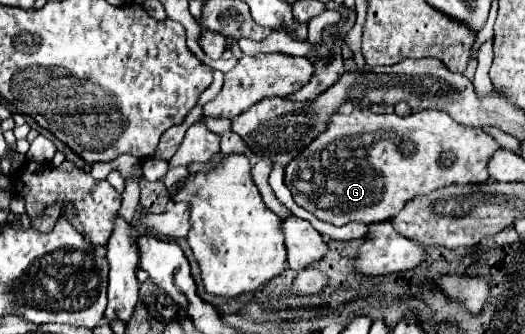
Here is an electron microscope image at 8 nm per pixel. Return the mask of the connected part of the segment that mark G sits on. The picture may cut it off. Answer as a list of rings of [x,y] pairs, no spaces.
[[[353,109],[349,115],[343,115],[343,113],[335,113],[329,123],[327,123],[327,129],[323,133],[319,133],[287,167],[285,167],[285,185],[289,187],[295,203],[299,207],[303,207],[305,211],[313,213],[317,219],[321,221],[327,221],[327,223],[333,223],[337,227],[341,225],[347,225],[351,221],[359,221],[359,223],[379,223],[379,221],[389,221],[393,219],[399,209],[413,197],[417,195],[425,195],[425,193],[431,193],[435,189],[441,189],[441,187],[447,187],[447,185],[455,185],[455,183],[485,183],[489,181],[489,171],[487,171],[487,163],[489,159],[493,157],[493,153],[497,149],[503,149],[491,135],[487,135],[483,129],[477,129],[477,127],[465,127],[465,125],[459,125],[455,119],[449,117],[449,113],[443,113],[443,111],[437,111],[437,109],[425,109],[425,111],[417,111],[417,113],[411,113],[407,117],[401,117],[397,113],[391,113],[391,115],[375,115],[371,111],[361,111],[361,109]]]

